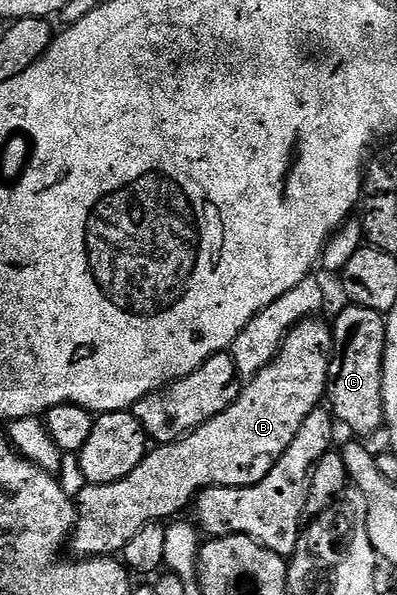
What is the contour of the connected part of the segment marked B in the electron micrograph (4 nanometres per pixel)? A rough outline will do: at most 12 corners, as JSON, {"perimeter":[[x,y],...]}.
{"perimeter":[[314,316],[222,415],[74,497],[70,549],[123,554],[203,489],[266,479],[328,392]]}

